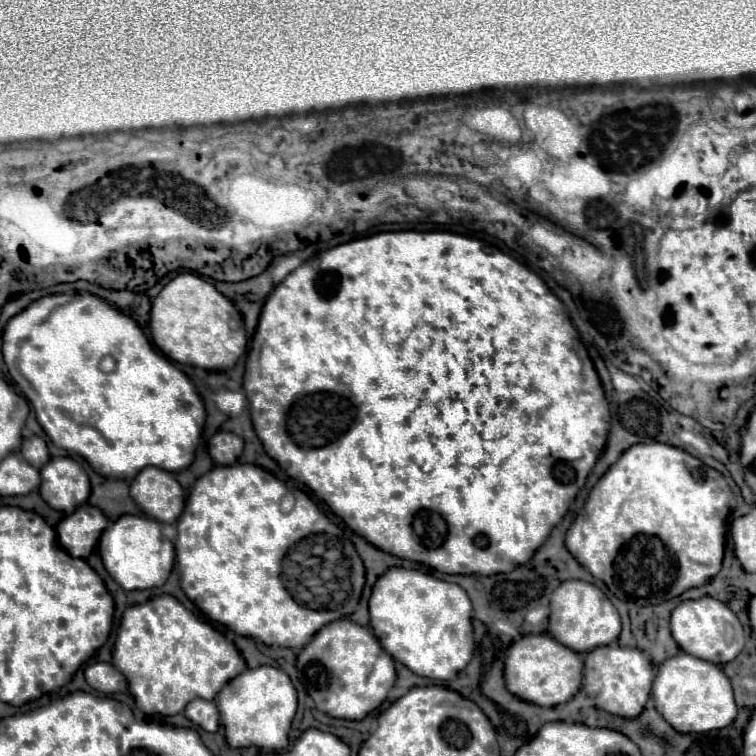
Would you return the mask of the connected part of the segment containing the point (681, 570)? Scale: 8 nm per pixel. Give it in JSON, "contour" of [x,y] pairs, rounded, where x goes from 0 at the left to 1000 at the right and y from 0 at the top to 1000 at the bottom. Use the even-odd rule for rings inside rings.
{"contour":[[[840,587],[827,595],[784,643],[771,680],[747,706],[747,722],[766,746],[790,767],[798,767],[819,794],[843,796],[848,802],[874,799],[901,788],[911,778],[930,775],[954,754],[962,685],[970,672],[972,656],[956,627],[938,619],[925,606],[888,587]]]}

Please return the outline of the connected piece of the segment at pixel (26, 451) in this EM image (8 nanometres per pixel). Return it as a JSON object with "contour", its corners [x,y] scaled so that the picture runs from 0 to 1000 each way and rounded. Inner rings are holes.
{"contour":[[[38,577],[30,582],[30,590],[28,590],[28,601],[36,611],[41,611],[41,616],[46,619],[54,619],[65,611],[65,595],[62,595],[62,587],[57,579],[52,577]]]}

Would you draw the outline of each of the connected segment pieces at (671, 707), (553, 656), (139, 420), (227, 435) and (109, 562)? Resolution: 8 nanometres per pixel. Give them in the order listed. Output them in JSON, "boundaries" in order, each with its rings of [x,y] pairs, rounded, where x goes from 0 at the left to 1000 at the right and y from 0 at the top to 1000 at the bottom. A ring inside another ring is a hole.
{"boundaries":[[[[896,865],[872,881],[872,892],[864,902],[864,929],[869,942],[896,966],[896,968],[938,968],[964,960],[975,947],[975,934],[970,926],[970,910],[959,889],[935,873],[919,870],[914,865]]],[[[697,839],[672,857],[668,873],[668,905],[684,923],[710,934],[739,934],[755,926],[771,897],[771,873],[763,862],[750,860],[726,839]]],[[[75,389],[75,392],[60,392],[60,394],[46,397],[38,407],[33,407],[28,415],[17,418],[9,426],[9,434],[4,439],[4,475],[13,499],[24,508],[42,541],[46,542],[52,561],[57,563],[62,577],[70,582],[70,587],[75,593],[83,593],[83,595],[97,598],[102,603],[110,603],[128,627],[168,635],[168,632],[179,632],[179,627],[184,627],[184,622],[189,622],[192,616],[210,616],[213,622],[221,622],[221,624],[237,624],[237,622],[253,616],[253,611],[258,608],[258,594],[266,582],[269,560],[271,560],[271,540],[269,540],[269,530],[261,521],[258,511],[253,508],[250,499],[230,479],[218,474],[218,471],[213,471],[200,458],[200,452],[194,450],[189,437],[179,429],[179,423],[155,413],[139,397],[134,397],[128,392],[120,392],[120,389],[99,389],[99,392]],[[139,471],[147,471],[152,476],[152,489],[144,492],[144,495],[139,495],[131,487],[131,479]]],[[[287,571],[276,582],[276,603],[290,616],[306,616],[321,598],[321,582],[306,571]]],[[[163,683],[147,693],[134,709],[131,730],[147,765],[168,783],[216,775],[231,743],[229,717],[216,709],[210,690],[192,683]]]]}

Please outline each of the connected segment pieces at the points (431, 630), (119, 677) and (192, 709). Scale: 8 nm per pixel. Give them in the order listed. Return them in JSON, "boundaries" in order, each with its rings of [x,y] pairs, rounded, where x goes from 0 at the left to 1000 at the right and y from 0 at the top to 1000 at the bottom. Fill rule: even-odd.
{"boundaries":[[[[515,751],[488,791],[491,831],[504,854],[544,889],[573,899],[602,899],[626,868],[626,802],[607,772],[538,751]]],[[[128,876],[115,881],[112,899],[120,910],[139,918],[163,915],[168,910],[168,897],[163,897],[163,892],[157,892],[157,886],[152,886],[152,881],[144,876]]],[[[261,923],[261,926],[247,931],[245,947],[253,955],[258,955],[261,960],[266,960],[269,966],[274,966],[274,968],[284,968],[290,963],[290,942],[287,942],[284,929]]]]}

